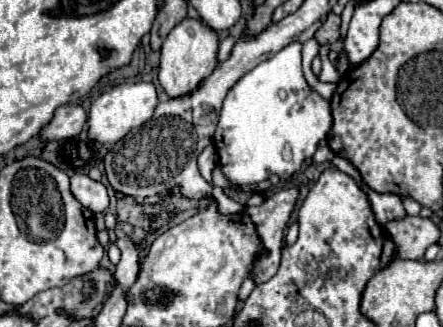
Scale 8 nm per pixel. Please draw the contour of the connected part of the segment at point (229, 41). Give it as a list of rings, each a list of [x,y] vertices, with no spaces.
[[[229,36],[220,42],[217,53],[218,61],[220,62],[225,61],[230,56],[234,44],[235,44],[235,39],[232,36]]]

